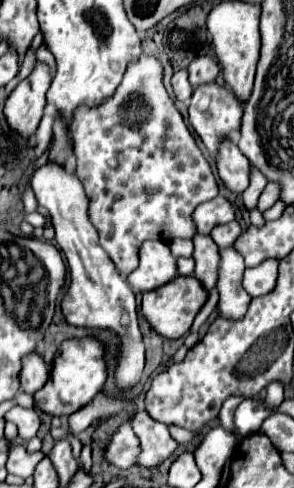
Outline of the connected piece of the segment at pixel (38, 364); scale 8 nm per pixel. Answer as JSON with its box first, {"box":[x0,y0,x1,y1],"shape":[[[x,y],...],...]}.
{"box":[19,352,49,394],"shape":[[[35,352],[27,354],[23,358],[23,368],[21,368],[21,376],[19,376],[21,392],[35,394],[37,390],[41,390],[45,386],[47,378],[49,378],[49,368],[45,366],[43,358],[37,356]]]}

